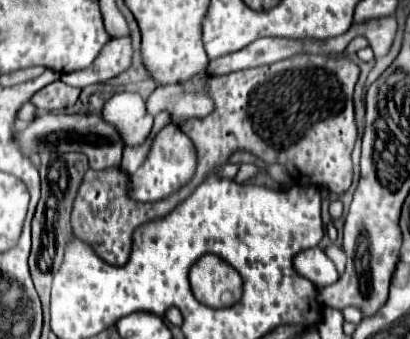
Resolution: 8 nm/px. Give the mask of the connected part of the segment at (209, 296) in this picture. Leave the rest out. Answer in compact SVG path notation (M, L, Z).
M203 255L191 267L189 281L195 299L203 305L219 309L241 299L241 275L215 255Z

